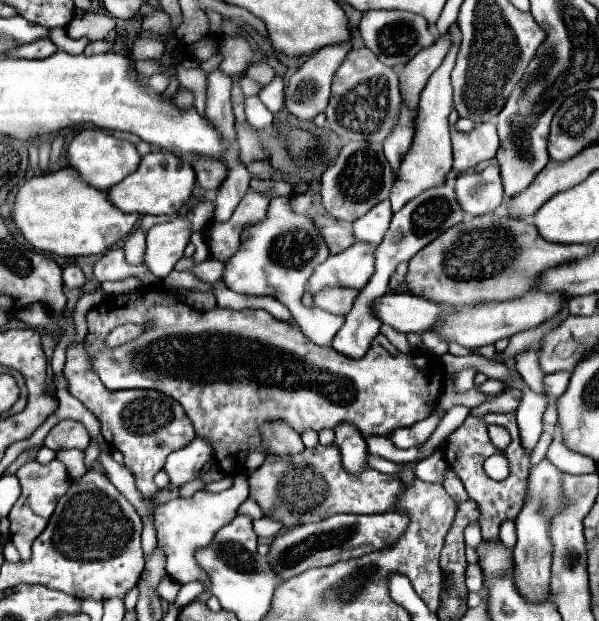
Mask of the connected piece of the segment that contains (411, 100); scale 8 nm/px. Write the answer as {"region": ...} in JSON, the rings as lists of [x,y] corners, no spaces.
{"region":[[[449,32],[439,36],[435,40],[433,46],[423,48],[421,52],[417,52],[417,56],[413,56],[401,70],[399,70],[399,88],[401,88],[401,96],[405,98],[405,102],[411,106],[413,112],[417,112],[417,100],[421,90],[425,88],[429,76],[433,70],[439,68],[439,64],[443,62],[443,58],[447,56],[451,48],[451,36]]]}

